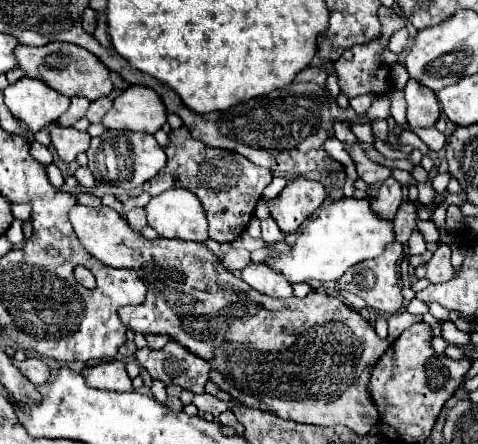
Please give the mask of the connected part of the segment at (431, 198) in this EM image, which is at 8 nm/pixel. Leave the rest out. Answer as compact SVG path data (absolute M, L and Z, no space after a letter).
M427 181L427 183L417 183L416 187L418 189L419 195L418 199L421 203L425 205L435 204L435 198L437 196L437 192L432 186L431 181Z

